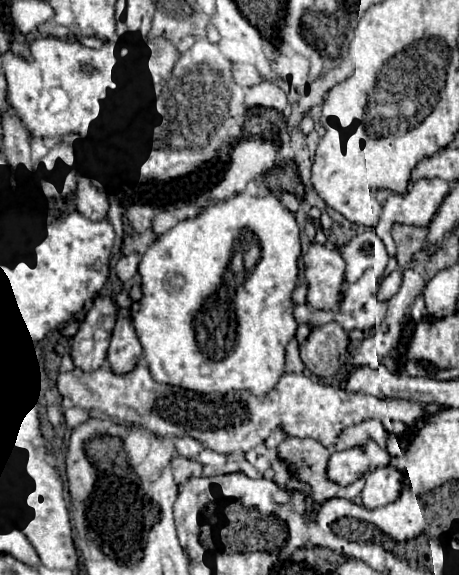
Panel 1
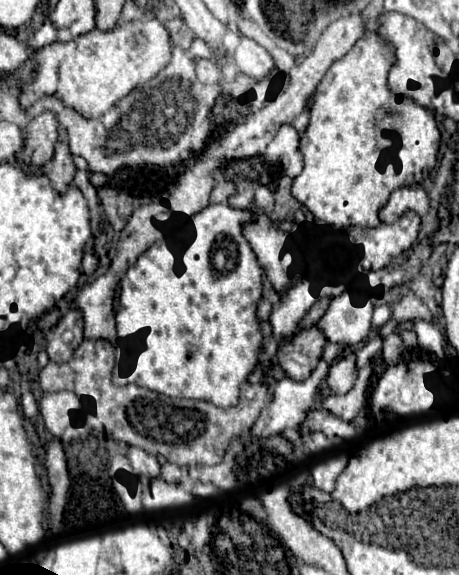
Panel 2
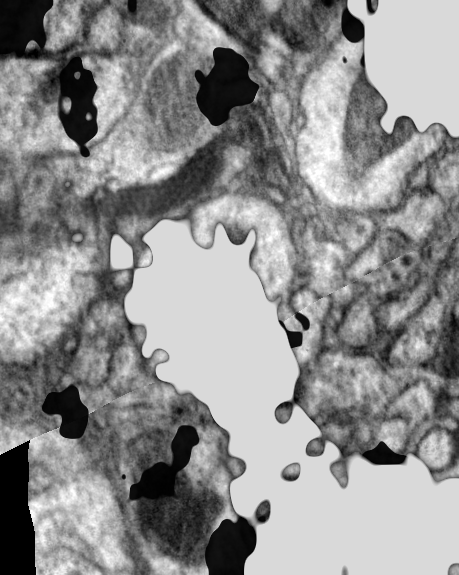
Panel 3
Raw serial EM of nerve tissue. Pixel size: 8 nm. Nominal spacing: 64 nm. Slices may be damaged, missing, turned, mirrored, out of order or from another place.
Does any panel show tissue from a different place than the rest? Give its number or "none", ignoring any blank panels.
none

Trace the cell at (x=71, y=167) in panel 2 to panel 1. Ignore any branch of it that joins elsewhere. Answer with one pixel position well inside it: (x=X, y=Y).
(x=91, y=203)

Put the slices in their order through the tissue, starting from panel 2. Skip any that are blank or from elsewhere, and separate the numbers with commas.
2, 1, 3

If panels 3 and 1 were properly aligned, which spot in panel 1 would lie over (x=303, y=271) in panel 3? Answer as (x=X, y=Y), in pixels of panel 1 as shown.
(x=308, y=282)

